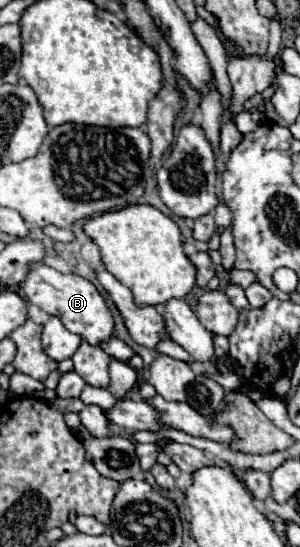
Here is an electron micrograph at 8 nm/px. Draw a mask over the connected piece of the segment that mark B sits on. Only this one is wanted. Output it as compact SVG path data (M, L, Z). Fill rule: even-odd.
M33 262L33 266L29 266L29 274L21 284L21 288L29 302L37 304L51 316L57 316L67 330L79 334L89 344L99 344L113 336L113 316L105 300L89 280L77 274L61 274L55 268L47 266L45 262Z

